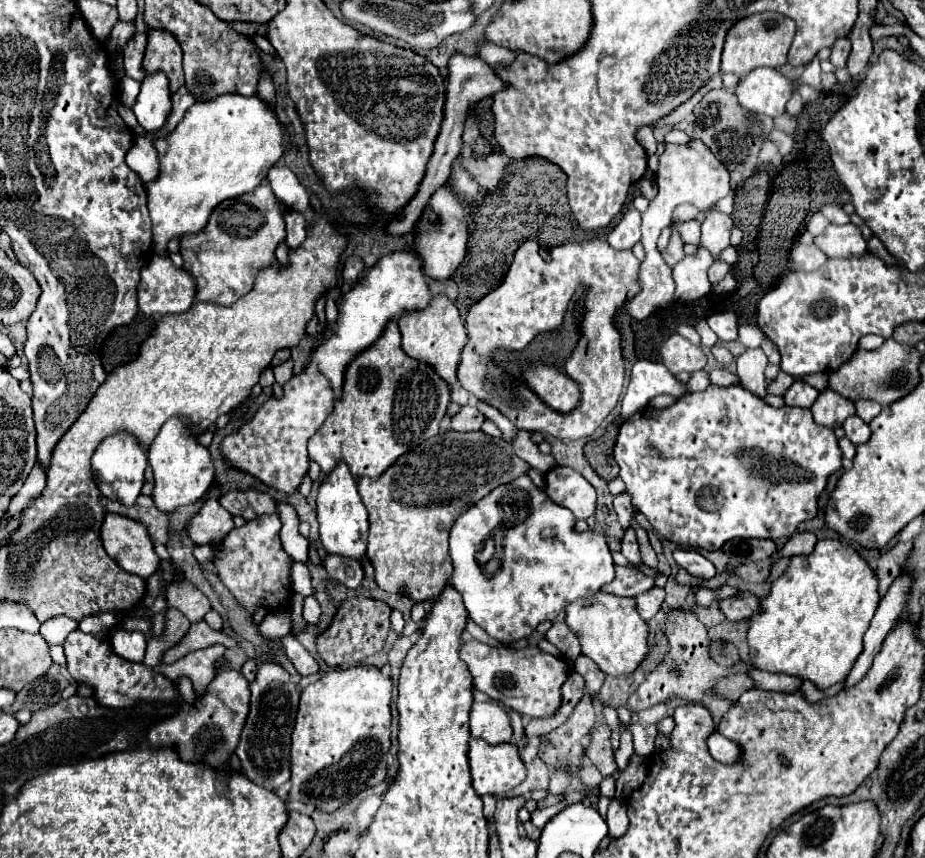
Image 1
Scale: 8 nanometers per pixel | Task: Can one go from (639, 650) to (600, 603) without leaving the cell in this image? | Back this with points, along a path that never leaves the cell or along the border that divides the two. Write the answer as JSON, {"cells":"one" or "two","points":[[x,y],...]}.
{"cells":"one","points":[[625,621]]}

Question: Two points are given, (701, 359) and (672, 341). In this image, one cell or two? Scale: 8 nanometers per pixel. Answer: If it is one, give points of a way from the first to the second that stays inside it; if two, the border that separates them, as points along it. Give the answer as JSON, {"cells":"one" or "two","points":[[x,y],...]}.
{"cells":"one","points":[[689,366]]}

